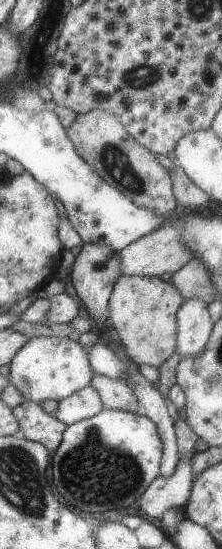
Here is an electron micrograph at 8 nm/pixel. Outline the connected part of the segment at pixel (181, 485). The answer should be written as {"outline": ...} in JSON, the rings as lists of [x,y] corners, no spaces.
{"outline":[[[179,461],[175,473],[157,477],[140,500],[137,501],[137,511],[141,510],[151,521],[158,522],[163,513],[169,509],[184,507],[192,495],[192,487],[196,481],[192,461]]]}

